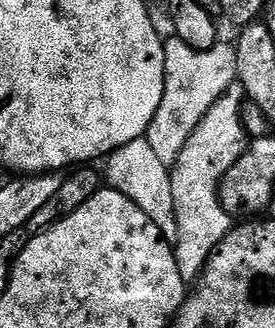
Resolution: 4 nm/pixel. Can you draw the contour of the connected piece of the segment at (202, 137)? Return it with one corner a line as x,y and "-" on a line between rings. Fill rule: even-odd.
238,83
231,85
229,91
225,91
225,95
221,95
221,99
217,99
217,103
213,103
213,107
209,107
205,119
201,119
201,123
197,123
197,131
193,131
193,135
189,137
189,143
185,143
185,151
181,151
181,155
177,155
175,164
170,166
173,207
179,228
173,248
177,267
181,271
181,279
188,283
198,282
199,278
203,276
203,269
213,255
213,251
231,234
233,228
233,218
227,214
225,207
221,207
219,184
223,182
224,175
233,167
233,163
237,163
237,159
241,159
241,155
249,144
247,132
241,123
241,109
244,100
245,94
242,85

